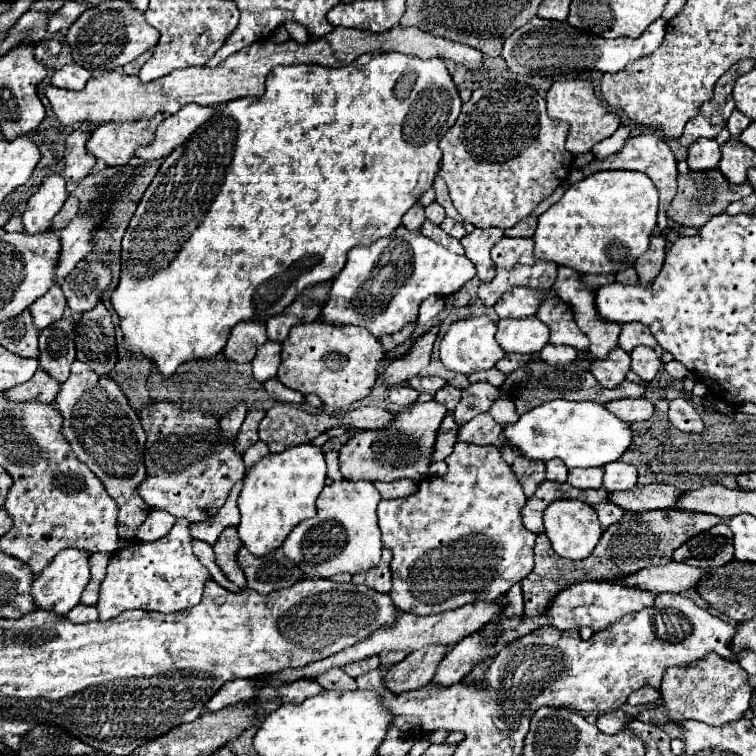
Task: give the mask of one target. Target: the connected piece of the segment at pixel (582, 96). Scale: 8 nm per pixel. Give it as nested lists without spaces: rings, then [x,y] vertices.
[[[565,80],[565,82],[555,82],[547,90],[547,112],[555,120],[563,120],[571,126],[569,136],[567,136],[567,150],[571,154],[585,154],[591,152],[593,144],[613,136],[613,132],[619,128],[619,116],[613,114],[609,108],[605,108],[593,92],[591,82],[587,80]]]

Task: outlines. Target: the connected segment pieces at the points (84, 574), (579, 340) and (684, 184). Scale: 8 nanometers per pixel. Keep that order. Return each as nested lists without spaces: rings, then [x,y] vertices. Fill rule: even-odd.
[[[65,548],[55,556],[55,560],[43,568],[43,572],[35,578],[31,596],[35,606],[41,610],[53,610],[59,616],[65,616],[73,606],[79,604],[81,592],[89,582],[89,552],[79,552],[79,548]]]
[[[541,304],[537,310],[537,318],[545,322],[551,330],[549,344],[567,344],[577,350],[589,350],[587,334],[579,330],[575,324],[573,312],[567,304]]]
[[[707,170],[707,172],[689,172],[685,176],[677,178],[679,190],[667,208],[667,216],[679,224],[679,226],[695,226],[701,228],[705,222],[709,222],[715,214],[721,214],[731,202],[741,200],[749,194],[753,194],[753,188],[749,182],[745,184],[729,184],[719,170]]]

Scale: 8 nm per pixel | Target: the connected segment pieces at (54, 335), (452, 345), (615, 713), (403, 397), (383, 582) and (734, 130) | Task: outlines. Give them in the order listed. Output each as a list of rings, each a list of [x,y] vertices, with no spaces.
[[[57,320],[39,334],[39,366],[63,384],[75,360],[73,322]]]
[[[487,316],[455,322],[449,328],[449,332],[443,336],[441,346],[439,346],[439,356],[441,356],[443,366],[451,372],[459,372],[465,376],[481,372],[481,370],[491,370],[505,356],[503,348],[495,340],[495,332],[497,332],[497,324],[489,320]]]
[[[611,710],[611,712],[605,712],[605,714],[599,714],[597,718],[597,728],[601,732],[607,732],[607,734],[615,734],[619,732],[625,722],[629,720],[629,714],[623,712],[623,710]]]
[[[393,386],[389,392],[389,400],[399,406],[411,406],[417,400],[419,392],[411,386]]]
[[[383,548],[383,558],[379,562],[379,566],[371,568],[365,574],[365,584],[377,592],[387,594],[391,590],[391,572],[389,572],[389,562],[391,562],[391,550]]]
[[[733,110],[731,116],[729,116],[729,120],[727,120],[727,128],[729,128],[729,132],[737,138],[737,136],[749,126],[749,122],[751,122],[751,120],[749,120],[745,114],[741,114],[739,110]]]

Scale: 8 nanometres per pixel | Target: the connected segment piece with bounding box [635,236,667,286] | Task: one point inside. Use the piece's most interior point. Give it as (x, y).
(648, 266)

